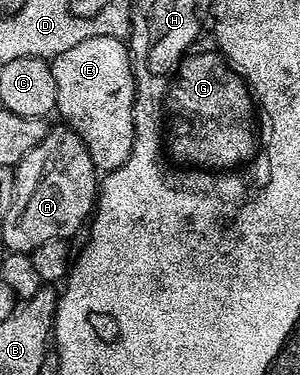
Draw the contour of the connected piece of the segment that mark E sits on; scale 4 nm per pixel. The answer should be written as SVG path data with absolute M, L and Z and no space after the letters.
M93 36L73 44L50 63L57 84L55 110L88 146L95 169L116 170L129 160L135 139L135 68L124 39Z

